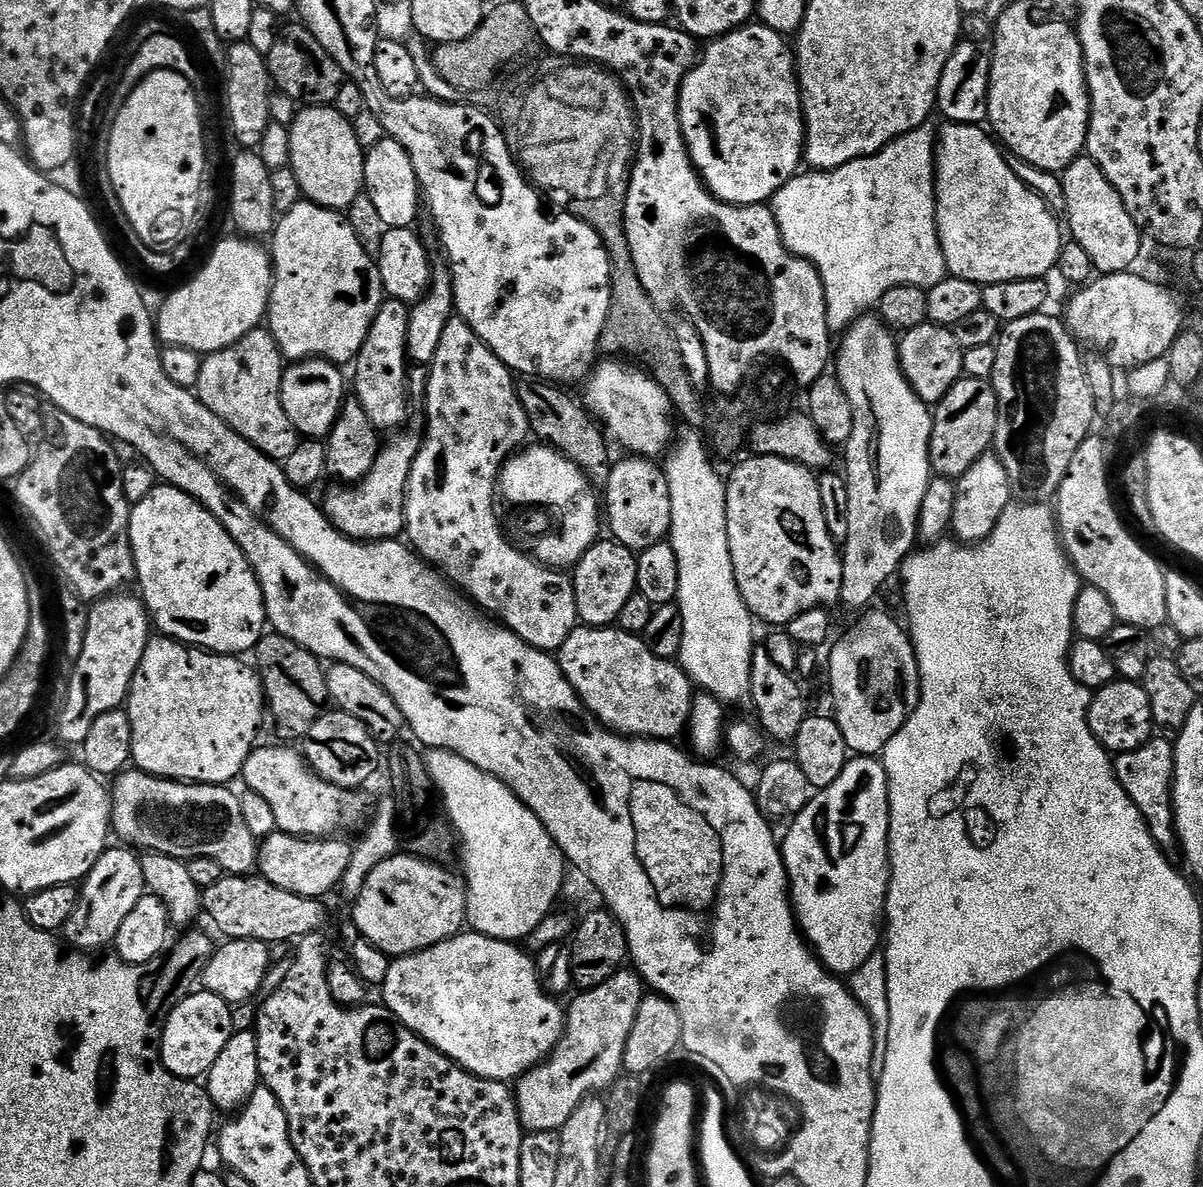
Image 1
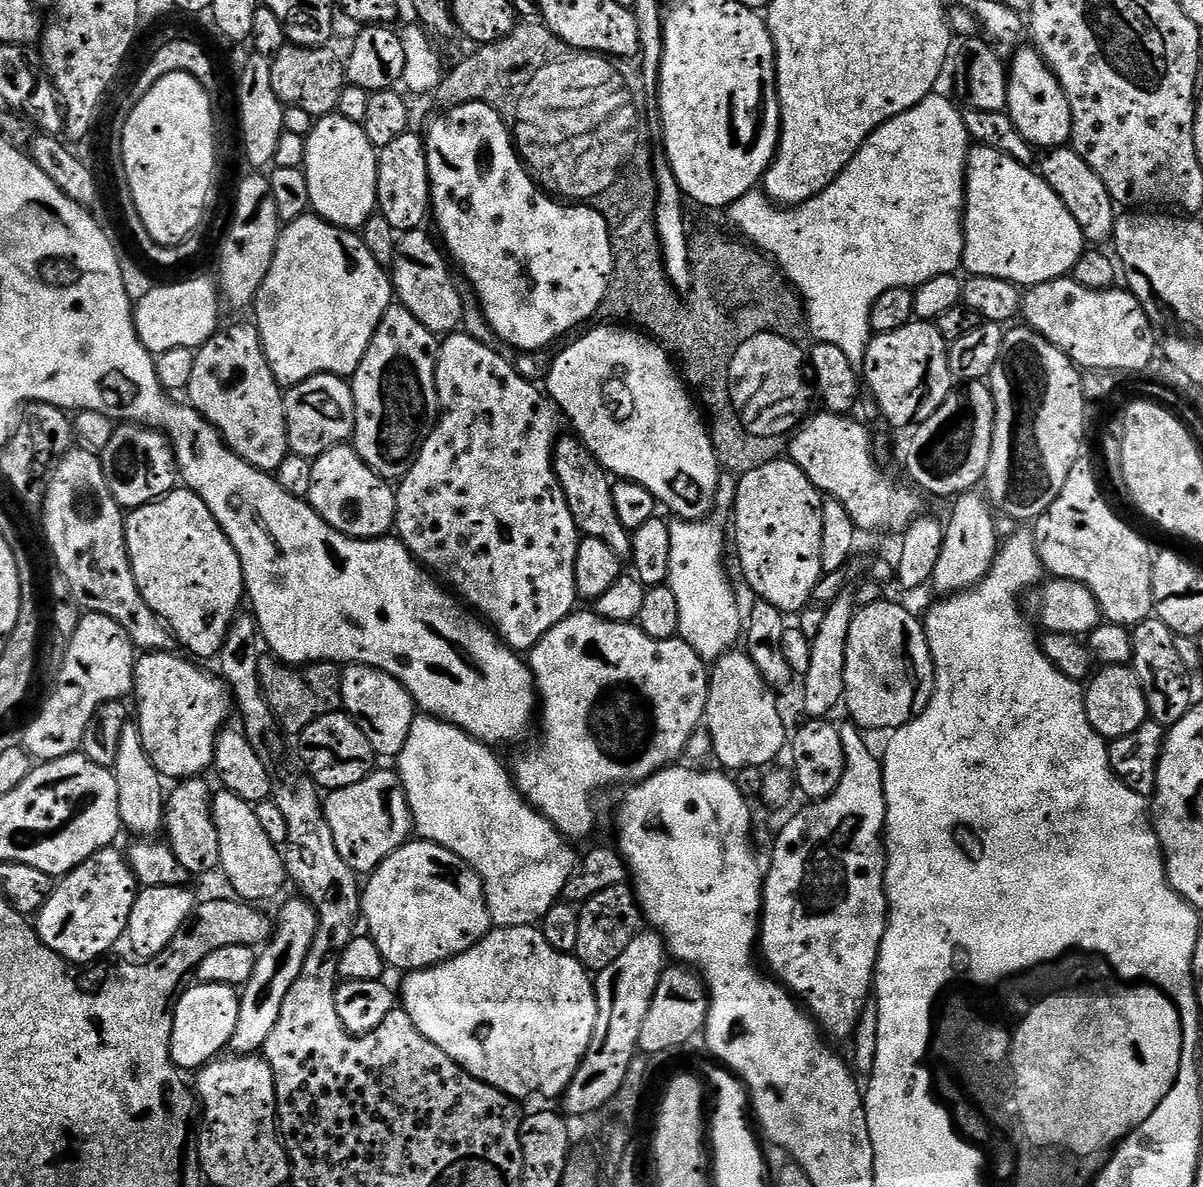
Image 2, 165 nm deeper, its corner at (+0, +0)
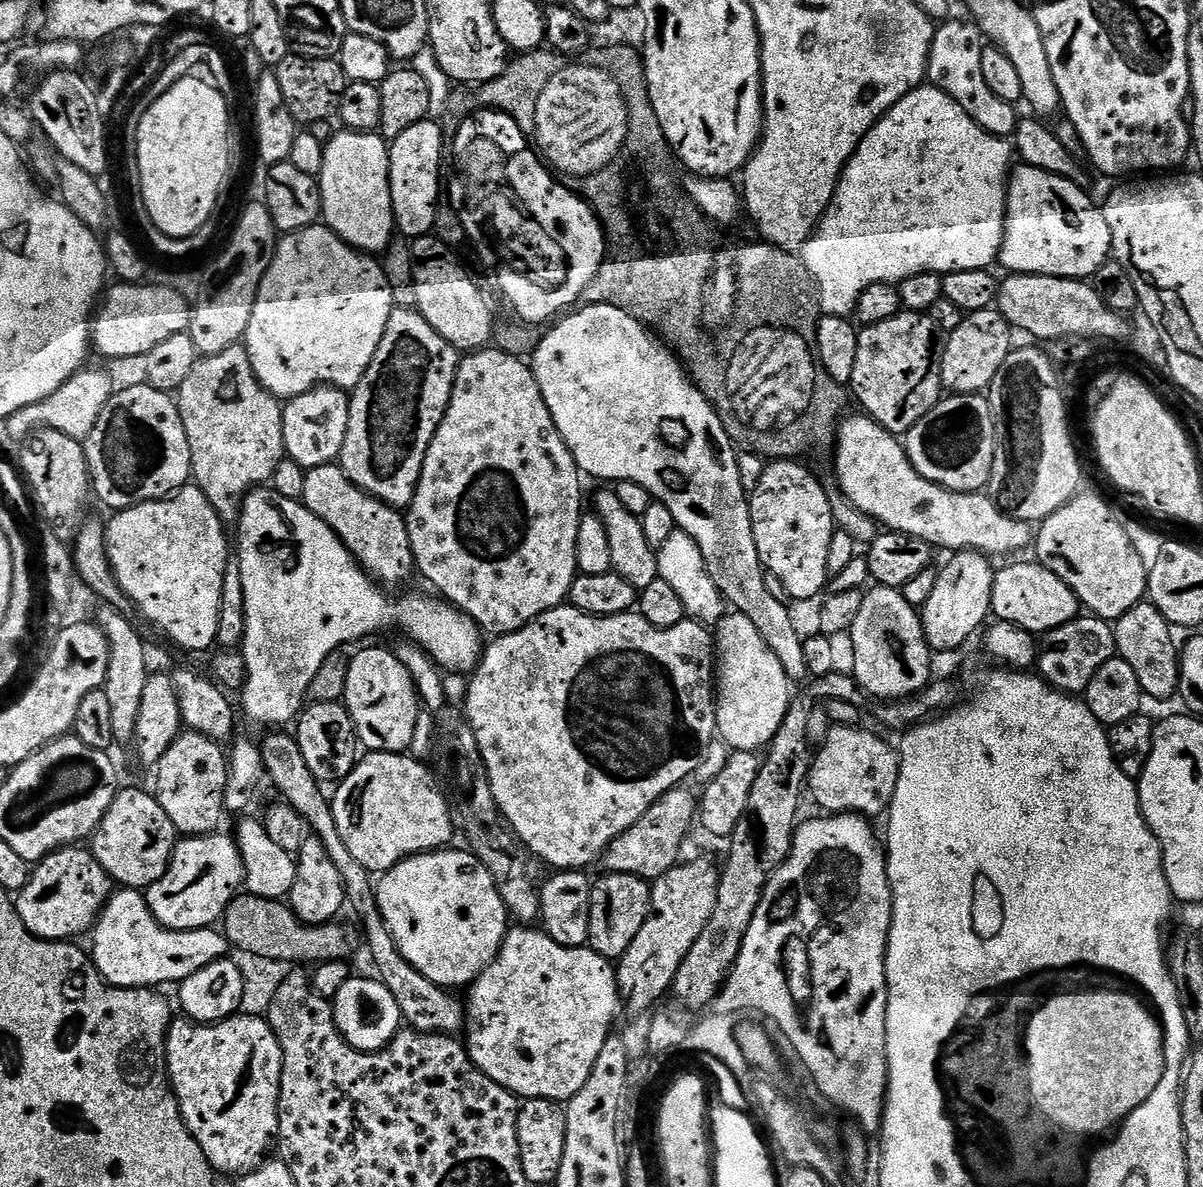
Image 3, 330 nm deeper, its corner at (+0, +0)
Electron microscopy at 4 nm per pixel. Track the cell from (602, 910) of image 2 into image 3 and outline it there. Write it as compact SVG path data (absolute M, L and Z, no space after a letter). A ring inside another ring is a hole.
M610 872L601 877L592 886L587 947L593 948L605 960L616 962L630 950L630 942L634 942L638 930L642 930L642 922L646 922L652 908L652 890L649 881L630 874Z

